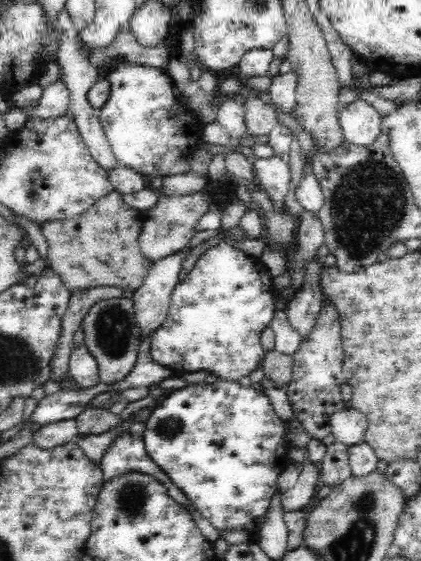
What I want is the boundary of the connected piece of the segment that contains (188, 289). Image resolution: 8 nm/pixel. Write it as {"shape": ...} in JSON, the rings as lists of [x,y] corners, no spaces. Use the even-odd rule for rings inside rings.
{"shape":[[[218,244],[218,246],[210,248],[210,250],[206,250],[206,252],[202,254],[202,258],[196,262],[196,266],[194,266],[194,270],[190,272],[188,280],[184,280],[184,282],[178,282],[174,288],[166,319],[151,336],[149,350],[152,360],[154,360],[156,364],[160,364],[160,366],[166,366],[166,368],[169,368],[174,373],[183,374],[186,372],[200,372],[200,370],[203,370],[208,372],[210,375],[213,374],[216,376],[216,380],[226,382],[238,383],[240,380],[242,380],[242,378],[249,376],[251,372],[254,372],[254,370],[261,366],[262,359],[267,353],[264,349],[262,349],[260,338],[263,331],[272,326],[272,318],[274,317],[274,314],[276,314],[276,310],[274,309],[273,296],[276,293],[276,289],[270,283],[271,279],[269,278],[268,274],[269,272],[267,267],[264,266],[264,264],[262,264],[259,259],[242,254],[240,250],[234,250],[232,245],[228,246],[228,244]]]}

